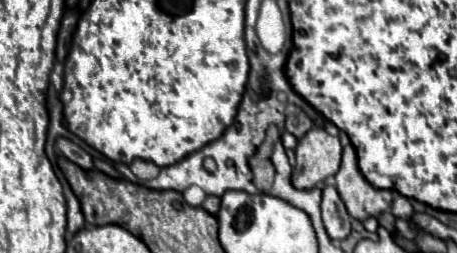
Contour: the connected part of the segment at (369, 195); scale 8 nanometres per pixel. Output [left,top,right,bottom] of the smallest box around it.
[337,144,393,222]

